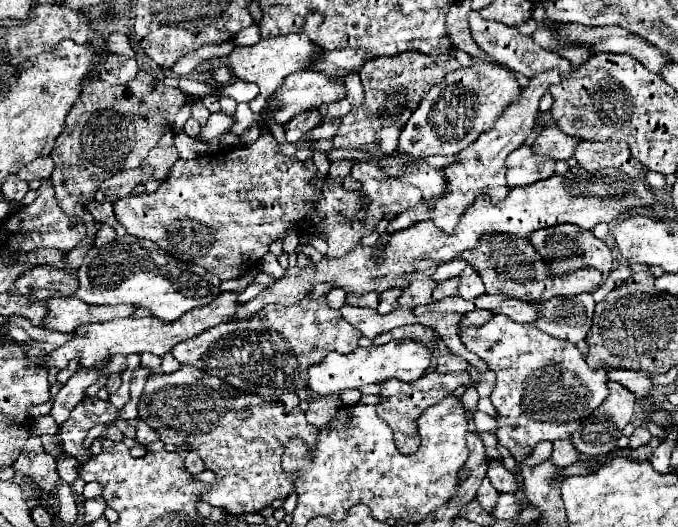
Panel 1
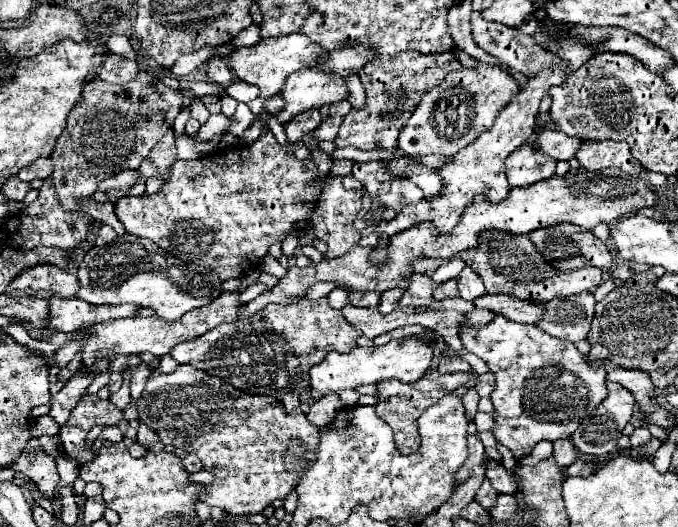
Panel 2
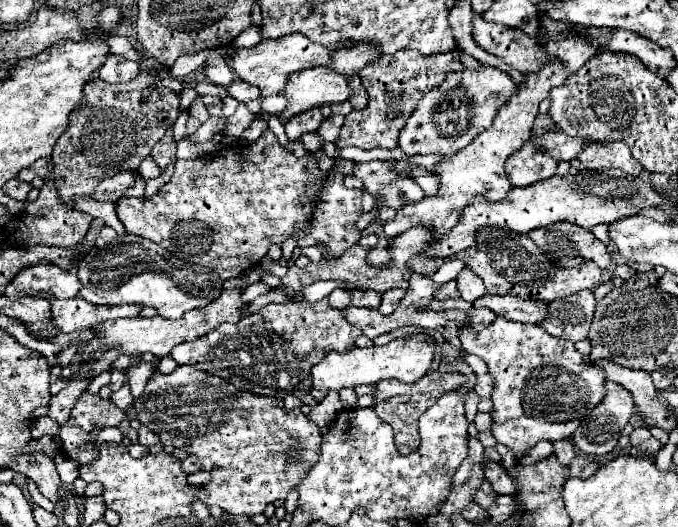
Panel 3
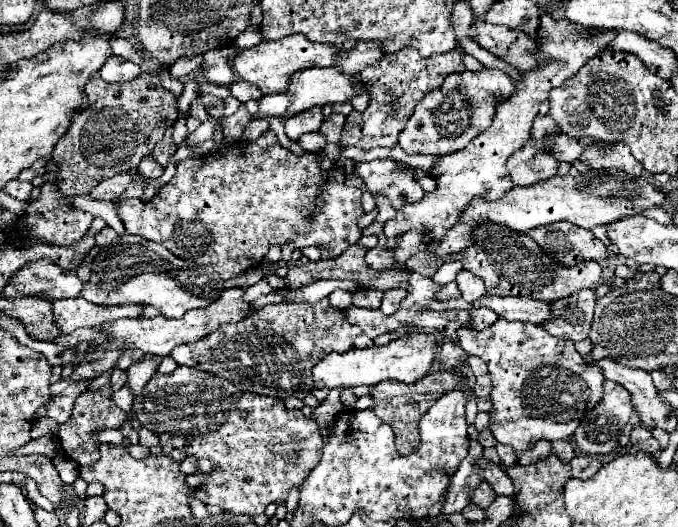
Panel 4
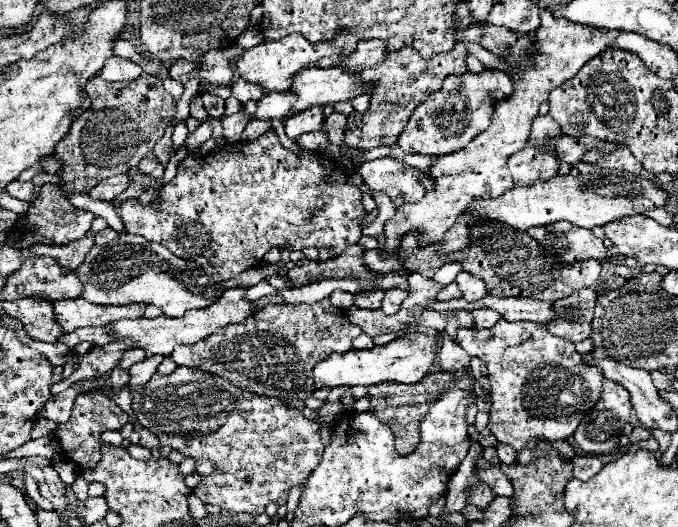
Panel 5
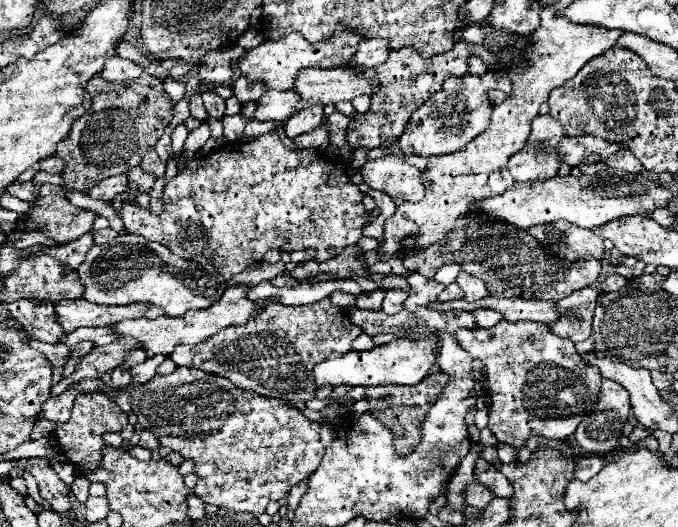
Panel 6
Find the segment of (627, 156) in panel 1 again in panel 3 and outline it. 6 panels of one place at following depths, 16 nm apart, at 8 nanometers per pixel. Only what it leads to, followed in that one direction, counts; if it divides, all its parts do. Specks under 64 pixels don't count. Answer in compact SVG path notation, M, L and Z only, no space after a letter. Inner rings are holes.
M594 142L584 144L578 160L588 170L602 168L620 168L630 176L640 176L642 164L630 154L628 144L624 142Z

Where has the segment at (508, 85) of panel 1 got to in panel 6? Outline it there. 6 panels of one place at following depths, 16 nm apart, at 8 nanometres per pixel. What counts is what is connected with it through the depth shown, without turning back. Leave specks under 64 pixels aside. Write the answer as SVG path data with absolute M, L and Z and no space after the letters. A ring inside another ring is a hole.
M488 70L482 76L464 74L464 76L450 76L444 80L442 90L434 92L416 112L412 114L406 130L398 138L398 146L404 154L418 154L418 156L440 156L452 154L462 150L470 140L474 140L480 132L484 132L490 124L492 102L488 100L490 90L502 90L506 94L512 92L512 82L504 72Z

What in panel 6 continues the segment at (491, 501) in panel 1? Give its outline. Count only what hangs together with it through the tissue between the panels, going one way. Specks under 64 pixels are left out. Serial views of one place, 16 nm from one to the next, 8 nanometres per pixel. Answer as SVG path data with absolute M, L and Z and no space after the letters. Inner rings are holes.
M470 484L466 488L466 504L476 506L476 508L486 508L490 504L490 500L494 498L494 494L484 486L484 484Z

